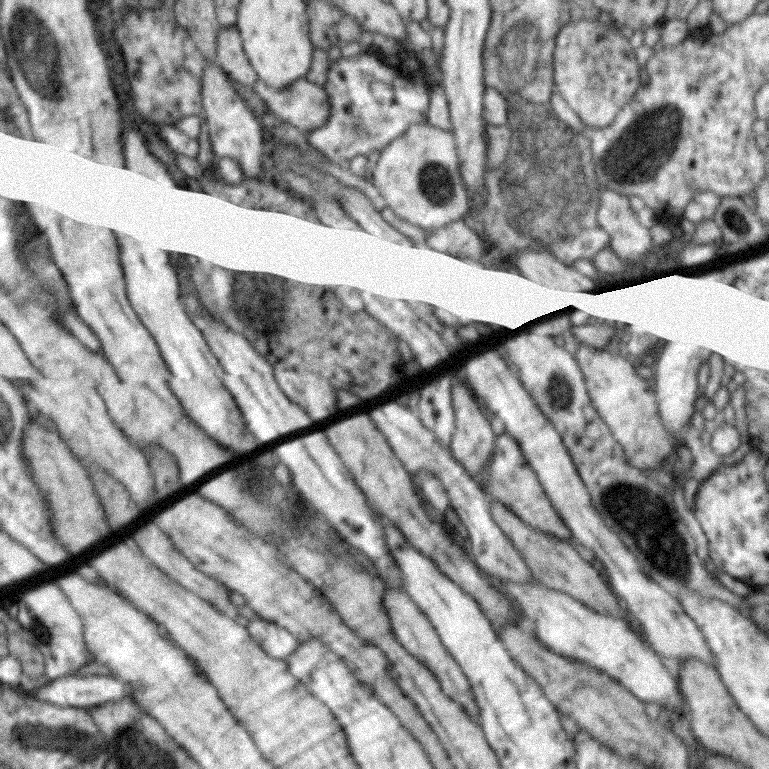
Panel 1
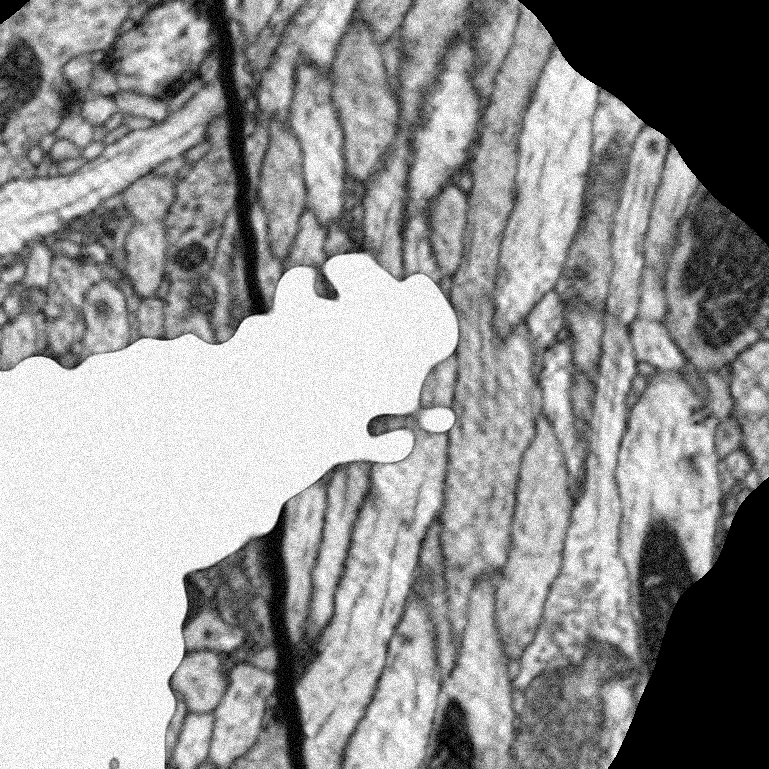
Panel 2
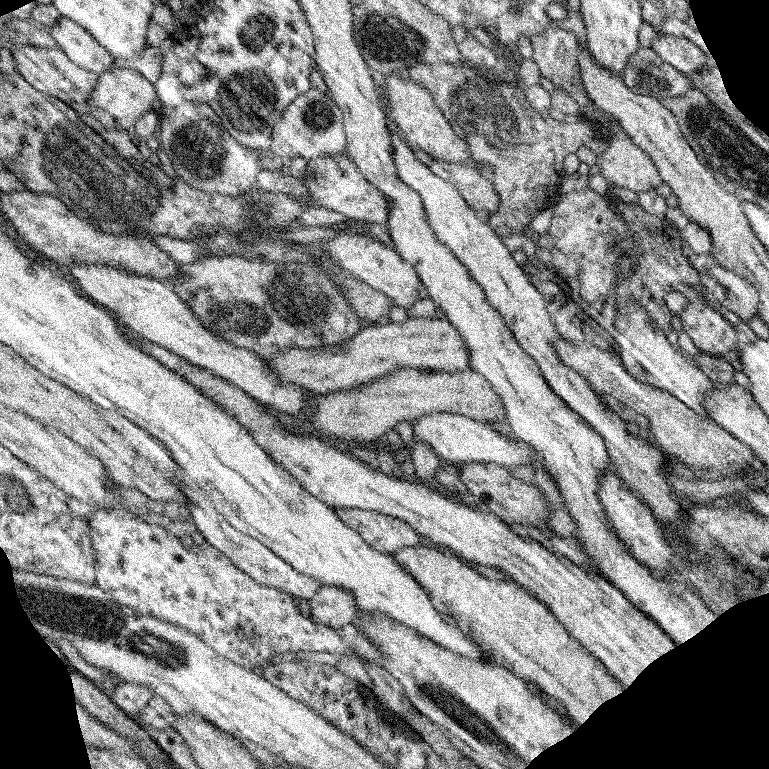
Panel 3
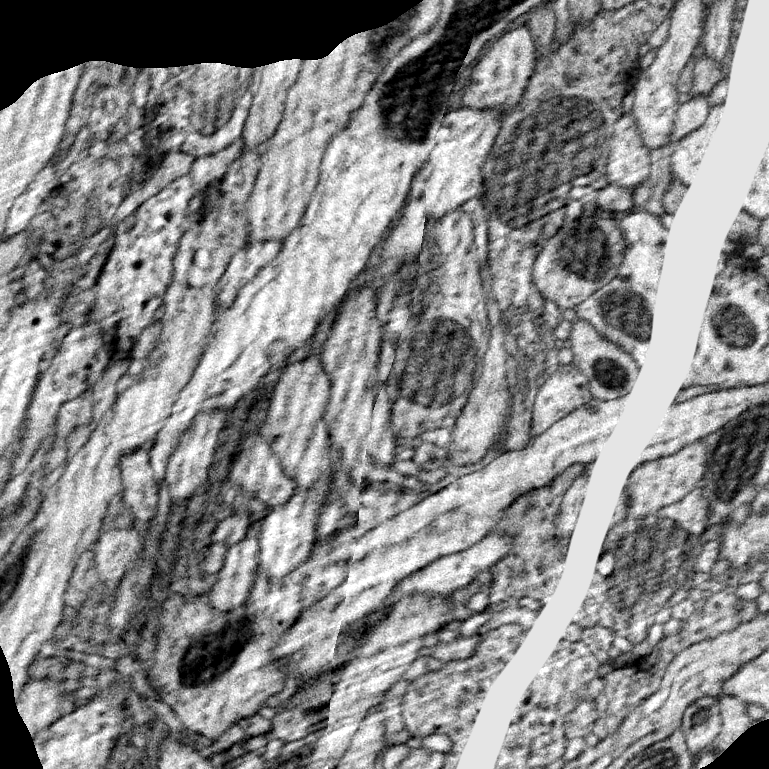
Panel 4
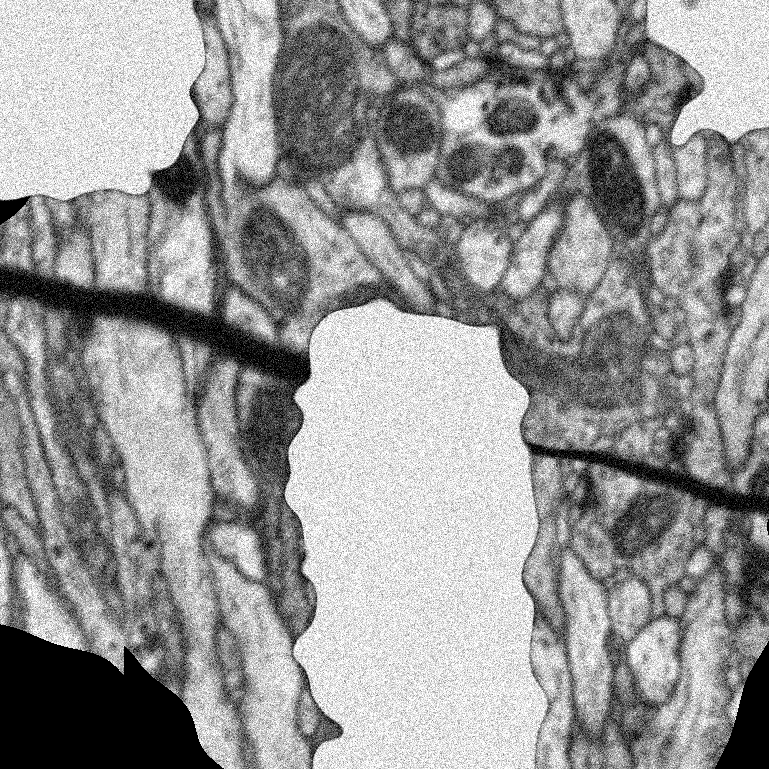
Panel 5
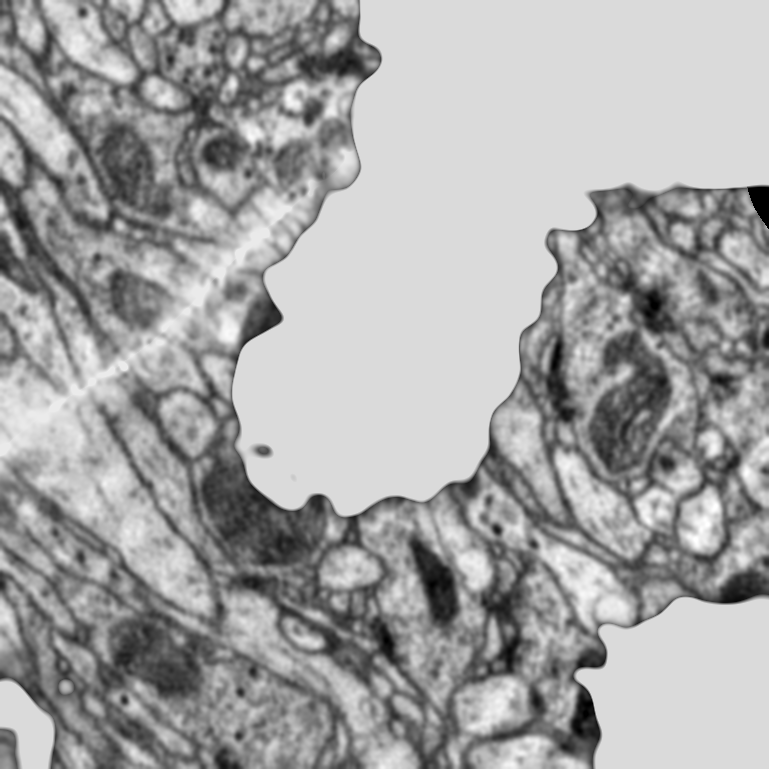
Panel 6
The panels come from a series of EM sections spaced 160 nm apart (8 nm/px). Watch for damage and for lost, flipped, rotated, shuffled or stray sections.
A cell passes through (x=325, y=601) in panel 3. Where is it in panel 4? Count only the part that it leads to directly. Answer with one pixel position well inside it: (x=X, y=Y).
(x=138, y=483)

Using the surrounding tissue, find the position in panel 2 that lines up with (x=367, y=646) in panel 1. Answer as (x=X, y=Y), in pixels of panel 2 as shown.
(x=481, y=226)

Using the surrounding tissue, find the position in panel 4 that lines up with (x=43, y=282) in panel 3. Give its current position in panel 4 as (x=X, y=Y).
(x=424, y=139)

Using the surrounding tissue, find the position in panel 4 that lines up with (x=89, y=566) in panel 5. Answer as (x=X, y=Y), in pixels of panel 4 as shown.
(x=56, y=385)

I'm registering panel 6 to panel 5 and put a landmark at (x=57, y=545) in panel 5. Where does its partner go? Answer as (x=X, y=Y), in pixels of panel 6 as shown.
(x=103, y=664)

